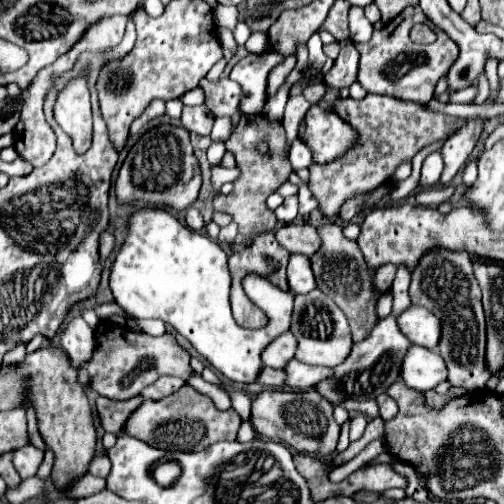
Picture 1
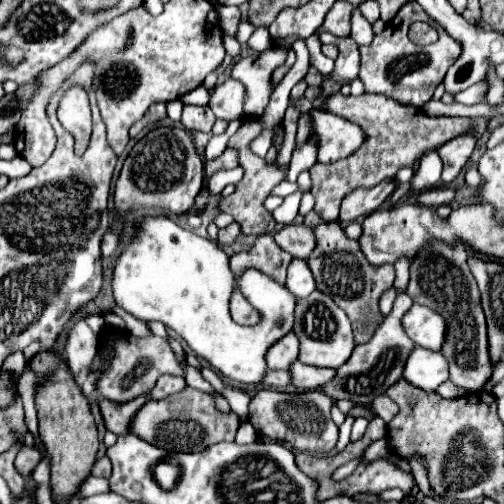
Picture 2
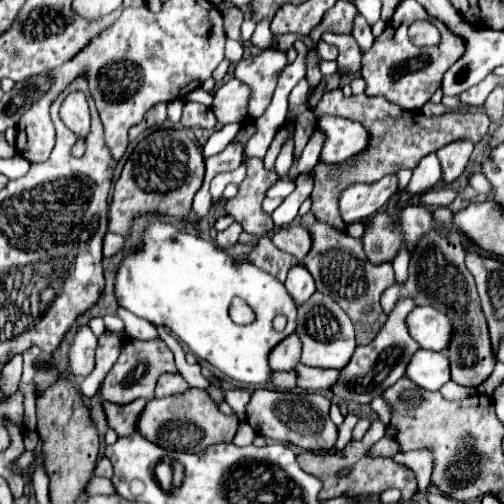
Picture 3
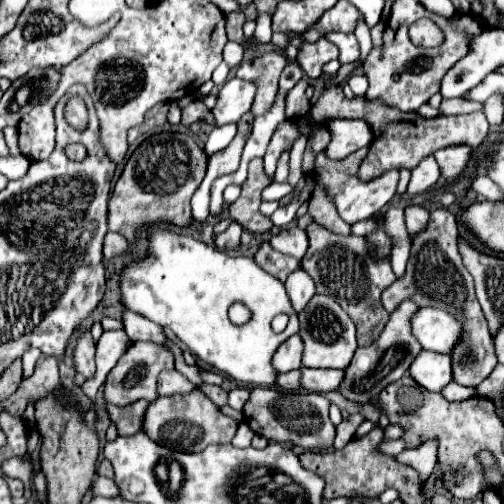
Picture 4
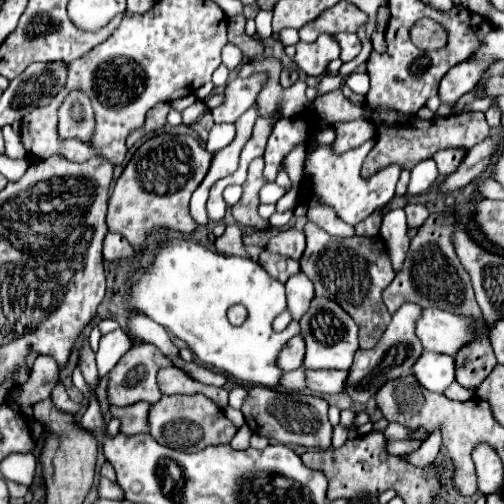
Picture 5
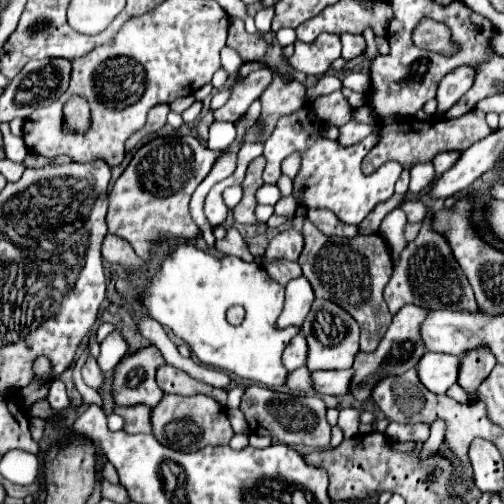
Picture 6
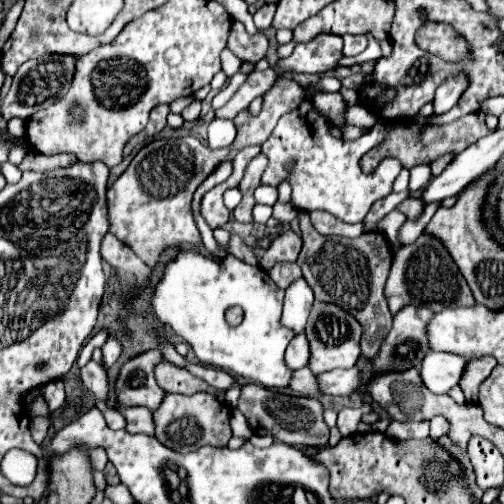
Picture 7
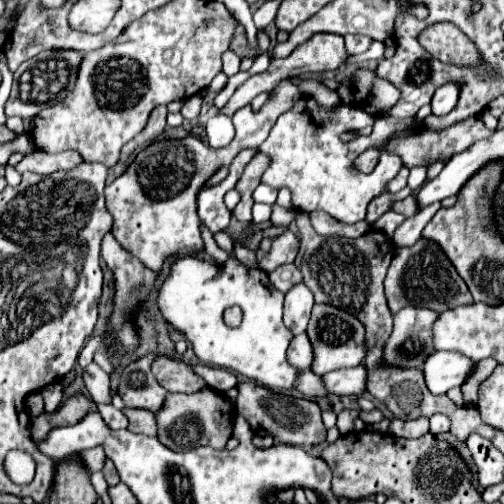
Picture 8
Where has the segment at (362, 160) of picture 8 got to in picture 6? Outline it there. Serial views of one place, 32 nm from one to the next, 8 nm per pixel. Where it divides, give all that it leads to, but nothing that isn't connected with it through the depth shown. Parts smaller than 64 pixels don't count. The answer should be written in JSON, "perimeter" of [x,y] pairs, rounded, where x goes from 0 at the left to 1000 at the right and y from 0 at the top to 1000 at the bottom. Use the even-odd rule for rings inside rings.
{"perimeter":[[[937,218],[901,238],[857,234],[857,238],[841,238],[841,246],[837,242],[825,246],[825,234],[774,230],[774,238],[750,234],[750,246],[754,246],[754,282],[730,302],[730,310],[722,313],[722,325],[718,325],[718,341],[726,349],[746,341],[758,325],[766,325],[774,317],[782,317],[782,321],[798,325],[798,333],[813,337],[821,325],[861,317],[861,310],[869,302],[925,298],[940,282],[948,282],[964,270],[964,238],[960,238],[960,222],[952,222],[952,218]]]}

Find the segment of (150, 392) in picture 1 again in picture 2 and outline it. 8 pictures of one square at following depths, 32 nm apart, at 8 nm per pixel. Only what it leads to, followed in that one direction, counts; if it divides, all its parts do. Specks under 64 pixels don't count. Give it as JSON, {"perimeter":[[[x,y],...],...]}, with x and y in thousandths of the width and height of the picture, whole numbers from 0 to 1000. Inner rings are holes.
{"perimeter":[[[317,746],[317,754],[310,758],[310,766],[302,770],[298,778],[298,794],[321,794],[329,786],[341,786],[349,778],[357,778],[361,770],[369,770],[369,758],[365,750],[353,750],[353,746]]]}

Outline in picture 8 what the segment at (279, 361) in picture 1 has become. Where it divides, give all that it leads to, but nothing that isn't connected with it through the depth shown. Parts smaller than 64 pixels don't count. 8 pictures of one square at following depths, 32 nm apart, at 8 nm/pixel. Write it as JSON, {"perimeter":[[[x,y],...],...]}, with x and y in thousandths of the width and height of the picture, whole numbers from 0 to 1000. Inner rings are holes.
{"perimeter":[[[591,663],[579,671],[571,687],[571,722],[583,730],[615,730],[619,722],[619,683],[607,663]]]}

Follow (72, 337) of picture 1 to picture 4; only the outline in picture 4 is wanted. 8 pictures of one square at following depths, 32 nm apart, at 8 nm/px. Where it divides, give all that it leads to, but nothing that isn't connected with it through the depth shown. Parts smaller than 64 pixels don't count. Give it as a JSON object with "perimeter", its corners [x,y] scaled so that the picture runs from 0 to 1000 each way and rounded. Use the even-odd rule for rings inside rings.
{"perimeter":[[[163,659],[151,671],[151,690],[147,690],[143,714],[147,714],[147,734],[155,742],[163,742],[167,750],[179,750],[187,742],[187,734],[190,734],[190,726],[187,726],[187,694],[190,694],[190,683],[187,683],[183,663]]]}

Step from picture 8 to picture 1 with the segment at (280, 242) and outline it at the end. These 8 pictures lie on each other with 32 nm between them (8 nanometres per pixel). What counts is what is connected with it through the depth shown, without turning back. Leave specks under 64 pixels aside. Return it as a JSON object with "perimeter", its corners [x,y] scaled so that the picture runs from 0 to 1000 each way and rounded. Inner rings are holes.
{"perimeter":[[[575,440],[548,452],[548,476],[571,496],[571,500],[607,500],[607,508],[619,508],[635,496],[639,476],[623,448],[599,440]]]}

